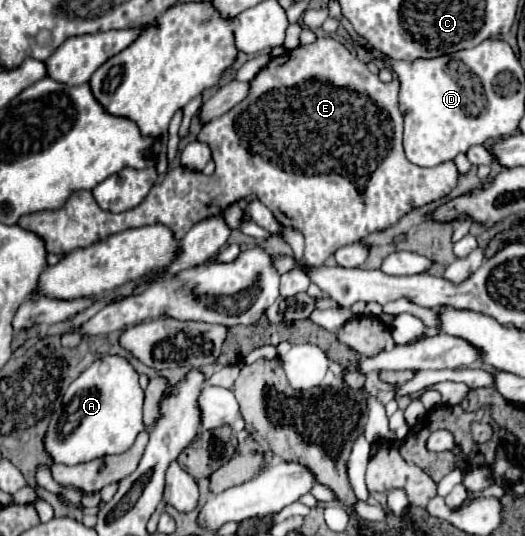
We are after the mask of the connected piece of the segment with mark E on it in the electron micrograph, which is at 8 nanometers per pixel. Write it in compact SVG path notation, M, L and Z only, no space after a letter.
M329 36L317 38L313 44L287 50L273 58L249 82L247 98L243 98L223 116L203 124L197 138L211 148L211 156L215 160L215 172L211 176L177 166L167 172L161 184L151 188L139 206L127 212L113 214L101 210L91 190L83 190L75 192L61 210L27 214L21 216L17 224L23 230L37 234L45 242L45 250L49 254L67 254L75 248L85 248L87 244L103 240L109 234L151 224L163 224L171 228L173 236L179 240L193 224L209 216L217 216L217 212L223 212L241 198L255 194L283 226L295 228L303 234L305 262L311 266L323 266L323 262L341 246L357 242L375 230L383 230L395 224L407 212L447 196L457 184L457 166L453 162L423 168L411 164L405 158L401 146L403 116L399 112L397 94L397 78L385 84L379 80L379 76L369 72L367 64L353 56L339 40Z

